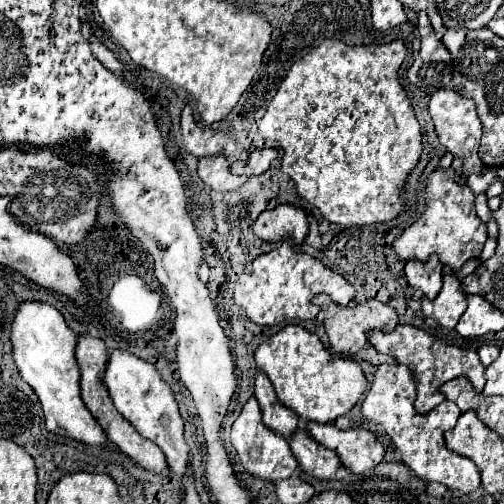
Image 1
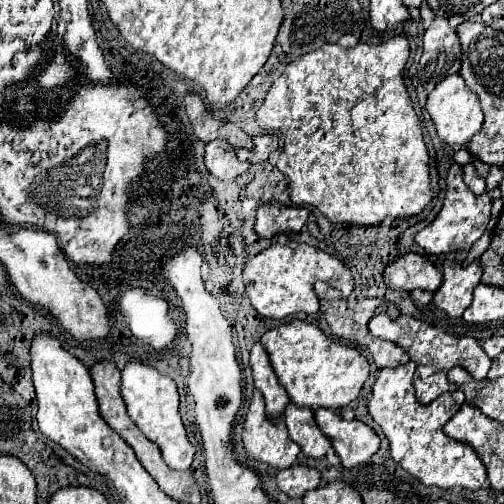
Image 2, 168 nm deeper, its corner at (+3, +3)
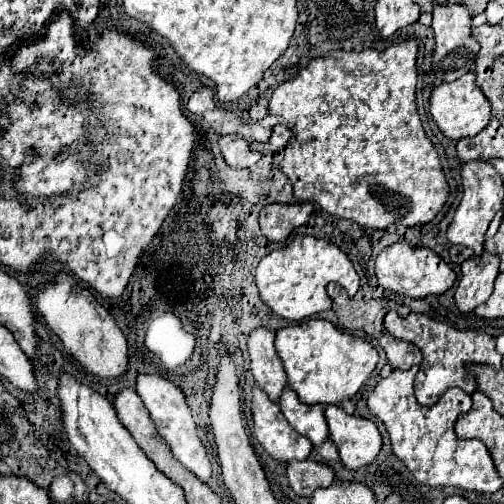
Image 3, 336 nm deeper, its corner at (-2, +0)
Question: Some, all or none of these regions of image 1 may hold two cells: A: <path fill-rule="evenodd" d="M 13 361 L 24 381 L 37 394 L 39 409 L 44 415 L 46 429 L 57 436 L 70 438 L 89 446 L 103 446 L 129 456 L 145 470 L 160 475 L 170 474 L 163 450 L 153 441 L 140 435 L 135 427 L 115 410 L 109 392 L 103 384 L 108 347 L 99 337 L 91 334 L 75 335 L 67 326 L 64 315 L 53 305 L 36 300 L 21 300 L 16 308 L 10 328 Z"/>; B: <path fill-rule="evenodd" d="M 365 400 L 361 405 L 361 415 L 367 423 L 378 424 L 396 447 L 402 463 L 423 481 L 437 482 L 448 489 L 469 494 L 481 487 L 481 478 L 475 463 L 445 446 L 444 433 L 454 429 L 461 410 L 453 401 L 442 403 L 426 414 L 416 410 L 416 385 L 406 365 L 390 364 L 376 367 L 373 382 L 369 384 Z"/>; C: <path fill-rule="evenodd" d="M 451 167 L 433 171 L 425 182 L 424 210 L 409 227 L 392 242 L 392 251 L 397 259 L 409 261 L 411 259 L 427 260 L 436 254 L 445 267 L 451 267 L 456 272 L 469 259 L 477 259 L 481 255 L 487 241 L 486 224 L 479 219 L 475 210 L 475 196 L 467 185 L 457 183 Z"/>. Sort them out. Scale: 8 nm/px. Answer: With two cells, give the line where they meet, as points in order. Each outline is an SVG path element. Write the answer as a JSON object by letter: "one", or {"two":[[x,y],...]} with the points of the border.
{"A":{"two":[[78,336],[73,353],[79,371],[80,399],[117,449]]},"B":"one","C":"one"}

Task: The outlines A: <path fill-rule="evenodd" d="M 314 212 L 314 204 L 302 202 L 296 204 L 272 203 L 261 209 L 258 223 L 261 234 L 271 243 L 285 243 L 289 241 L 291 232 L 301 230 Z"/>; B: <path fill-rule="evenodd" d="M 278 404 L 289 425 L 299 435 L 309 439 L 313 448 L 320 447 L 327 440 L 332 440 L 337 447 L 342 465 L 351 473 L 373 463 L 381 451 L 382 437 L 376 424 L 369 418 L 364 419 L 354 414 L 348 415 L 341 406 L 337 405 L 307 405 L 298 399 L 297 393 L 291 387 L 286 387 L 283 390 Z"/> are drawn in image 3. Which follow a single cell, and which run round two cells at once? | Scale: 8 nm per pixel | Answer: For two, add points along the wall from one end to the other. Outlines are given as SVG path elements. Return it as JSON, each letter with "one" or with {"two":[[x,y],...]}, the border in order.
{"A":"one","B":{"two":[[324,406],[323,414],[330,439]]}}

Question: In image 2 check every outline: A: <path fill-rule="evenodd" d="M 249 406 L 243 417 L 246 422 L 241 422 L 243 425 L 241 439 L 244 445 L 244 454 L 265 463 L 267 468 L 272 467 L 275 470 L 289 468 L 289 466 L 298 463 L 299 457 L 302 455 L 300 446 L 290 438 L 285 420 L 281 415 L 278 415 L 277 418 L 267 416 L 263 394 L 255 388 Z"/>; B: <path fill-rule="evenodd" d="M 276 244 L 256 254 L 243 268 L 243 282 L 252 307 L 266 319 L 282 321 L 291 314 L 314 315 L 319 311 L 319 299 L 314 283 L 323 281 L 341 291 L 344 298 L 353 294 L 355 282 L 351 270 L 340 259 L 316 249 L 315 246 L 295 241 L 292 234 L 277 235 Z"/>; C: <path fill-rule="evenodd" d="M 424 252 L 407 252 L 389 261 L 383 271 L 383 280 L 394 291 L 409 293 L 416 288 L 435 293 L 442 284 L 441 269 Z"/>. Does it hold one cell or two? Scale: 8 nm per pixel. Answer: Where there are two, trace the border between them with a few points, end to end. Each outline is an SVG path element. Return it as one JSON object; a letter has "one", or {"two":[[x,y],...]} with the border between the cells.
{"A":"one","B":"one","C":"one"}

